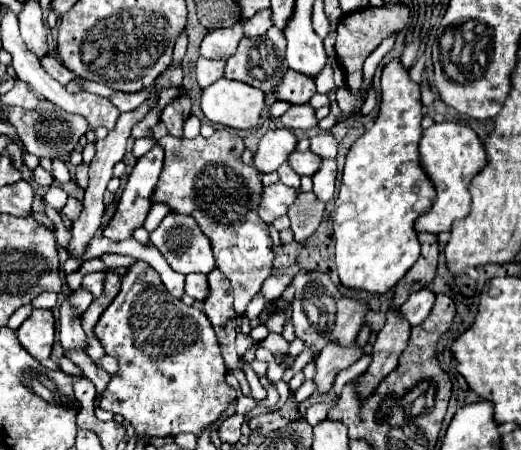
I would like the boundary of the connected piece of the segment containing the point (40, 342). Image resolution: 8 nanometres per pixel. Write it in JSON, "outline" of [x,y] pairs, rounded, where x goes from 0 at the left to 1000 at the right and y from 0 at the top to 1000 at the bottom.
{"outline":[[[65,689],[31,733],[46,778],[69,800],[96,796],[104,764],[104,702],[96,689]]]}

